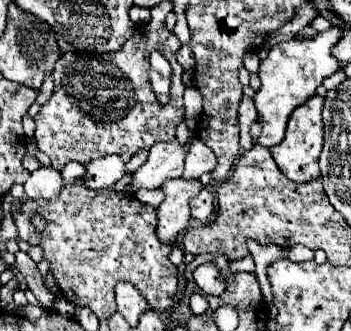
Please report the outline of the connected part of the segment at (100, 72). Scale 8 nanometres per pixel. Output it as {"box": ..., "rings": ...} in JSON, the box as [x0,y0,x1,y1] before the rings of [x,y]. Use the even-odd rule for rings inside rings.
{"box":[35,28,186,170],"rings":[[[139,28],[117,52],[61,54],[53,70],[53,96],[35,116],[37,148],[51,158],[53,168],[61,170],[69,160],[87,164],[93,158],[109,154],[119,154],[125,162],[129,162],[139,150],[149,150],[159,140],[175,140],[175,128],[183,122],[185,112],[183,92],[186,86],[181,82],[183,68],[175,58],[179,48],[181,42],[167,28],[153,32]],[[151,50],[161,52],[173,66],[171,102],[167,106],[159,106],[147,82],[147,58]]]}

